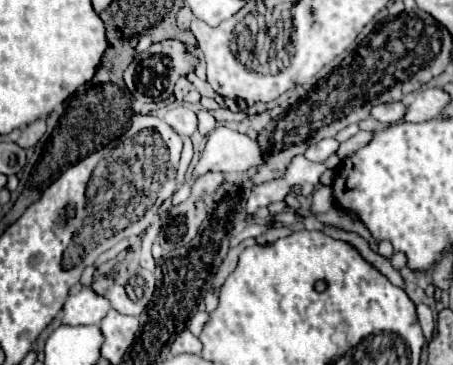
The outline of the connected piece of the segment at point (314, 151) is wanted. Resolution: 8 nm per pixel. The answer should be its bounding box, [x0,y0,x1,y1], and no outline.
[305,139,339,163]

